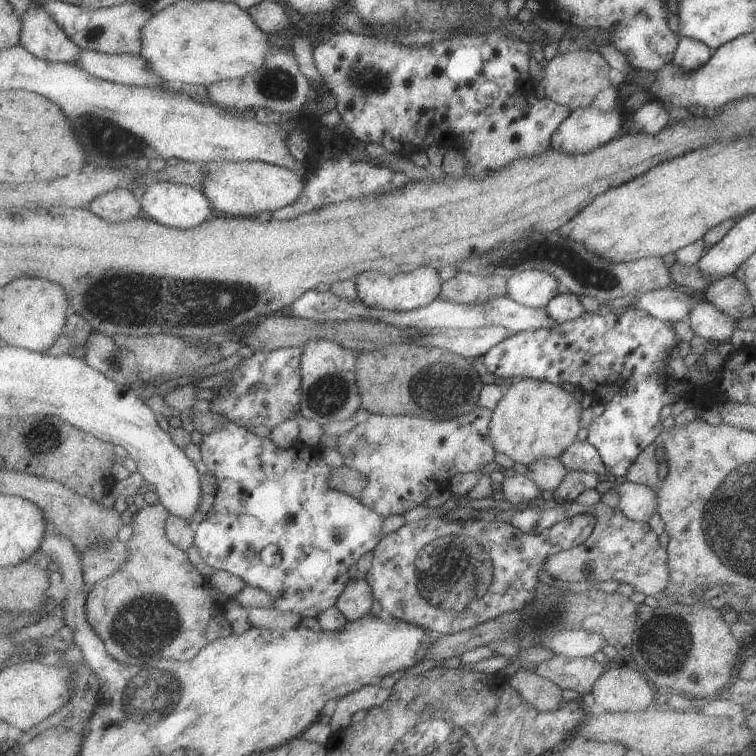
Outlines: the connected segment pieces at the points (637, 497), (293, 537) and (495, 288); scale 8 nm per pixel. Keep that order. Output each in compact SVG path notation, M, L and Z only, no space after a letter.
M621 479L616 492L619 496L617 507L630 521L647 523L657 512L657 494L649 486Z
M225 420L213 432L202 434L199 449L205 470L219 480L216 502L206 520L196 526L195 545L202 560L215 570L239 576L249 586L261 587L275 598L275 609L301 613L321 604L329 610L353 579L351 566L368 552L374 552L385 538L385 517L365 506L360 498L331 486L333 467L327 466L321 451L298 443L291 448L277 446L273 439L259 437L250 428Z
M459 273L443 282L441 299L455 304L487 304L493 298L509 297L508 280L502 276Z

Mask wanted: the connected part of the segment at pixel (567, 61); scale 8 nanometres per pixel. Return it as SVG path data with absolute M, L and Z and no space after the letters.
M571 47L565 53L556 53L544 67L541 84L546 98L557 104L563 104L570 111L589 107L593 98L605 88L611 86L609 65L601 55L591 49Z

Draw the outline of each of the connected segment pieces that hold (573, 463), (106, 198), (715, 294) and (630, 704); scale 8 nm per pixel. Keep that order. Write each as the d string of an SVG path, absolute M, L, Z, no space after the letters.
M576 440L560 454L559 460L568 471L581 471L599 474L606 472L605 466L597 454L597 450L586 440Z
M112 190L98 196L90 206L99 218L109 222L127 222L137 218L143 210L142 204L131 190Z
M732 275L710 282L702 297L736 322L755 314L749 291Z
M605 668L590 692L608 713L641 712L654 703L657 694L638 670L629 668Z

